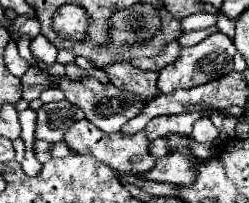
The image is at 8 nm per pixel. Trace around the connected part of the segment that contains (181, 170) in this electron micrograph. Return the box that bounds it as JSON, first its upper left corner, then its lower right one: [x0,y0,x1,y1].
[146,151,196,185]

